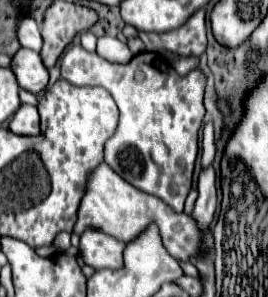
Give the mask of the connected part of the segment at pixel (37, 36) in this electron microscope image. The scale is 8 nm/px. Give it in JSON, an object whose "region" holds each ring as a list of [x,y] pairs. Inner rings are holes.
{"region":[[[24,19],[18,25],[18,39],[22,47],[34,49],[34,51],[42,49],[42,33],[40,33],[40,27],[34,23],[34,19]]]}

